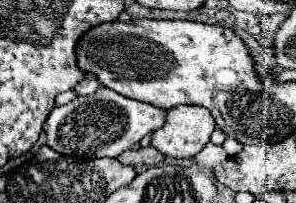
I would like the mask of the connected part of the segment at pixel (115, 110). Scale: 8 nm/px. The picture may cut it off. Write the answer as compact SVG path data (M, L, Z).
M105 86L95 90L89 96L79 96L65 106L53 108L47 122L47 146L65 156L79 158L103 158L103 156L119 156L121 152L135 146L143 136L153 134L161 124L165 124L167 112L159 110L153 104L139 102L127 96L121 96Z

